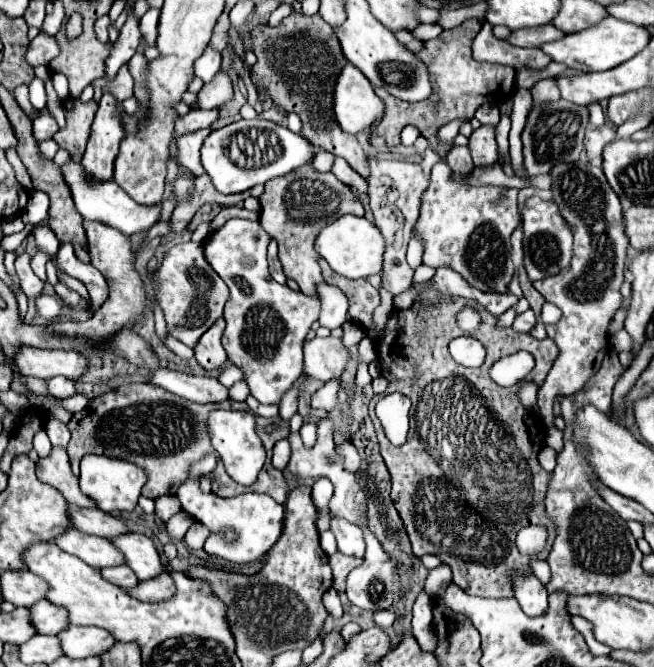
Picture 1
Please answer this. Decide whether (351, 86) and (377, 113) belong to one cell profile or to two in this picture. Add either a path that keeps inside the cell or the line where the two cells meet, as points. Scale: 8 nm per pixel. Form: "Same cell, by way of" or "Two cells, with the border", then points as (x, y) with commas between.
Same cell, by way of (361, 102)

